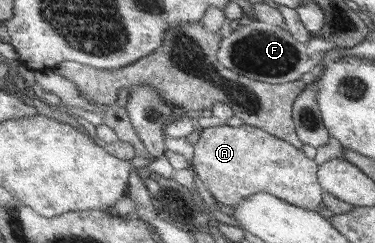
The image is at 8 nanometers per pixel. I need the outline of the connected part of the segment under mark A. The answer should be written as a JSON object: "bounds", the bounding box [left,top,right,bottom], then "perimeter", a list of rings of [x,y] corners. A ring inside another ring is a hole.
{"bounds":[192,125,326,210],"perimeter":[[[248,125],[205,128],[201,130],[199,137],[195,145],[192,165],[198,178],[216,202],[233,208],[247,201],[247,198],[265,192],[307,210],[319,210],[319,206],[323,204],[323,194],[326,191],[322,188],[318,178],[320,166],[315,160],[309,160],[307,154],[295,145],[279,139],[259,127]]]}

